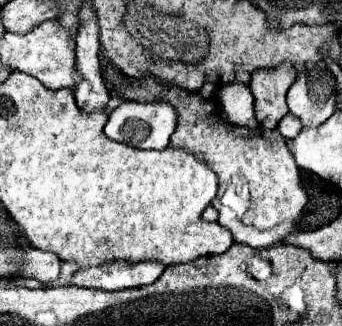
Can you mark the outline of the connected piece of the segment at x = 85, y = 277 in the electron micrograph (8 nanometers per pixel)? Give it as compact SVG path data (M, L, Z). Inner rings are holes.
M154 260L142 262L106 262L104 266L82 268L72 278L72 284L84 288L102 288L102 290L124 290L152 284L164 272L164 264Z

